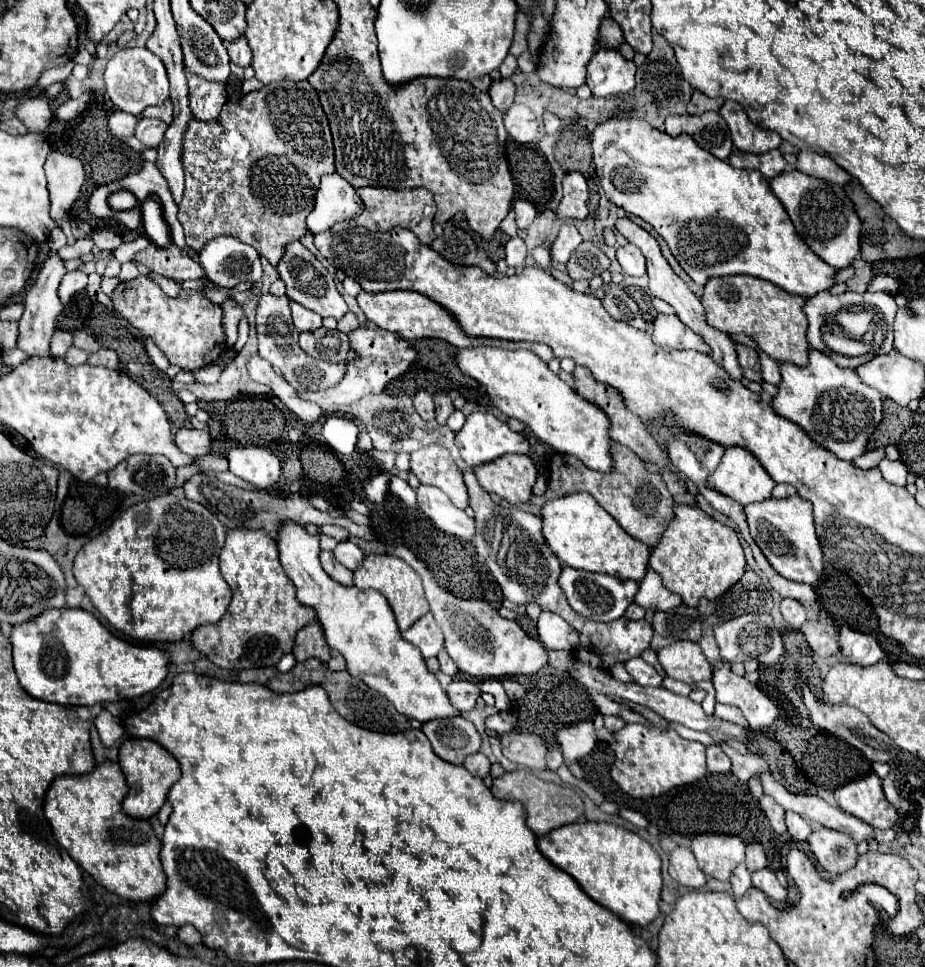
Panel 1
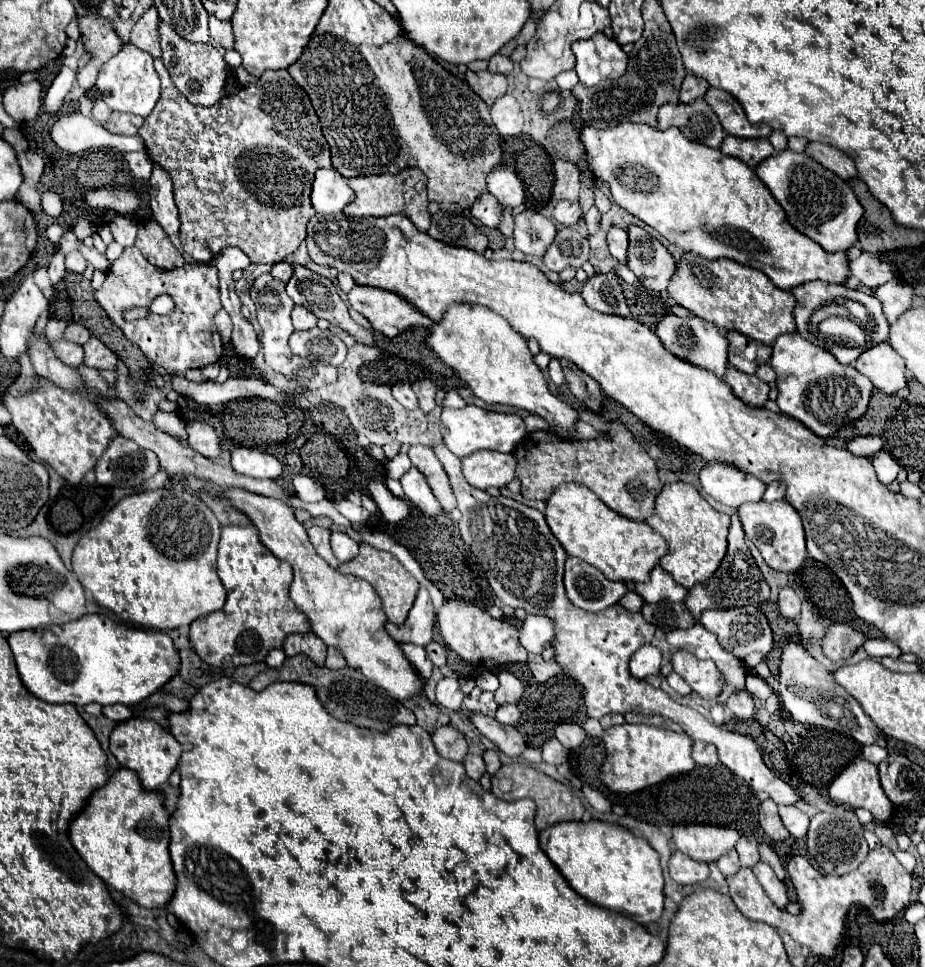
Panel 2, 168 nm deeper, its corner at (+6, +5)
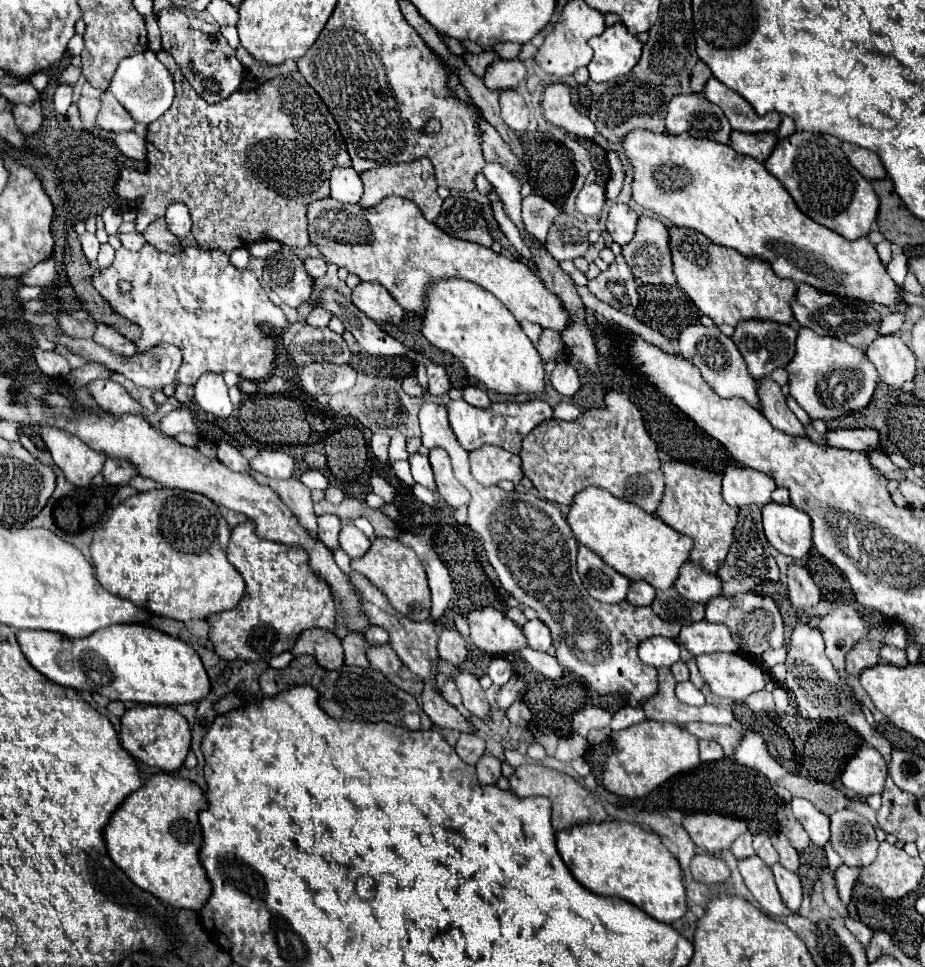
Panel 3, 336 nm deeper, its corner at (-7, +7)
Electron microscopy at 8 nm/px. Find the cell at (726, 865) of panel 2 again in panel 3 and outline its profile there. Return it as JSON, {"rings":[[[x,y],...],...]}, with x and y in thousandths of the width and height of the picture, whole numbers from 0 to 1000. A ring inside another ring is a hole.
{"rings":[[[806,860],[806,862],[802,862],[800,867],[796,867],[794,873],[789,875],[789,879],[791,879],[791,883],[794,883],[796,887],[809,887],[809,885],[813,885],[813,883],[815,883],[813,862]]]}

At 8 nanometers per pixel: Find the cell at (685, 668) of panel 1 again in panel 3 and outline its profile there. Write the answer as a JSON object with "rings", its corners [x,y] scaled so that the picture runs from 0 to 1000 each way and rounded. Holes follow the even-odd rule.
{"rings":[[[757,676],[752,685],[770,716],[794,726],[804,726],[813,716],[826,714],[830,705],[824,691],[798,676]]]}

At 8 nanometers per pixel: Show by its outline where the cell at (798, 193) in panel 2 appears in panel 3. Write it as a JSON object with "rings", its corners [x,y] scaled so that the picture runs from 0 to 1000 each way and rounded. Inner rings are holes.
{"rings":[[[858,137],[852,143],[845,143],[826,172],[848,190],[863,215],[878,228],[904,238],[915,248],[925,248],[941,240],[949,217],[949,205],[943,190],[925,178],[912,157],[893,147],[889,139]]]}

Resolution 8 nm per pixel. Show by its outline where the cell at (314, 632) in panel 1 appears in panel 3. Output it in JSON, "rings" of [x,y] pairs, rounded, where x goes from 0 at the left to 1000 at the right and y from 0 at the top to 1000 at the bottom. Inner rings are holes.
{"rings":[[[337,649],[324,656],[320,668],[316,670],[318,678],[333,676],[352,693],[365,693],[372,687],[372,674],[368,660],[355,651]]]}

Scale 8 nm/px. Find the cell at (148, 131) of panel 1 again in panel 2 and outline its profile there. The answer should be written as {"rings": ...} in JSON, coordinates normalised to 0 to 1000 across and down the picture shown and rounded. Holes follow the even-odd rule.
{"rings":[[[122,116],[120,124],[114,126],[114,132],[122,139],[135,139],[135,141],[148,141],[150,132],[155,130],[155,122],[152,120],[142,120],[142,118],[129,118]]]}

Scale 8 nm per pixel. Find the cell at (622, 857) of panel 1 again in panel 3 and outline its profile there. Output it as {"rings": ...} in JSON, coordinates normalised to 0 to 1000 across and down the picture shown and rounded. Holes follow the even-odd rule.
{"rings":[[[655,848],[651,852],[625,852],[621,856],[608,858],[601,862],[601,871],[603,871],[603,881],[610,889],[610,893],[614,896],[614,900],[621,904],[621,908],[629,916],[634,916],[642,925],[675,929],[675,931],[683,933],[685,937],[690,937],[692,941],[696,941],[698,945],[703,945],[705,949],[720,953],[720,956],[726,956],[739,947],[742,922],[737,922],[737,900],[735,900],[733,889],[716,873],[711,862],[698,860],[692,852]]]}

